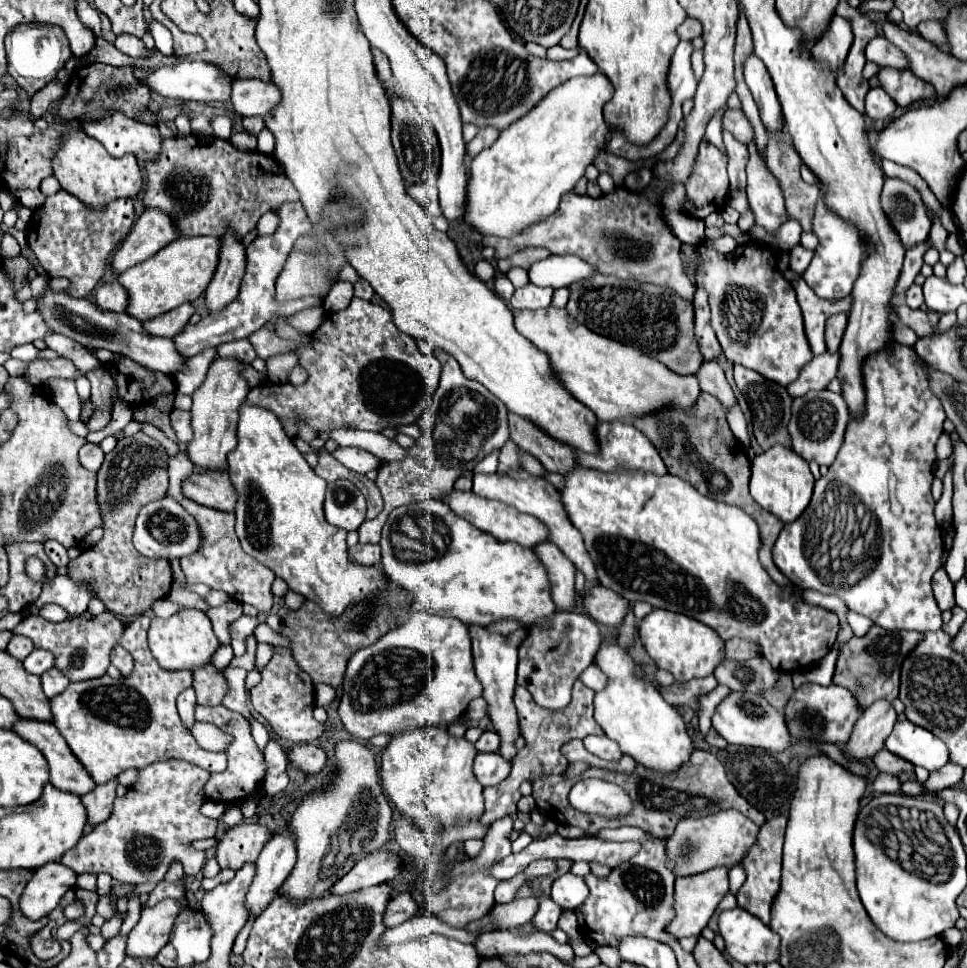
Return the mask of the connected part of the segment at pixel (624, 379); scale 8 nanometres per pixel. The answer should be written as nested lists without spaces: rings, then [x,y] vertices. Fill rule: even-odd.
[[[553,305],[535,311],[517,309],[513,317],[519,333],[549,355],[553,377],[577,401],[587,405],[597,419],[631,419],[637,417],[637,413],[649,413],[649,409],[669,403],[677,403],[687,409],[691,401],[697,399],[699,381],[695,375],[681,377],[639,349],[597,335],[595,331],[577,323],[567,309],[557,309]]]

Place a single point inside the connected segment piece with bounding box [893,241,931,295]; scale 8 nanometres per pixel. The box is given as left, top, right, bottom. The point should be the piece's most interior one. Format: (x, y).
(913, 261)

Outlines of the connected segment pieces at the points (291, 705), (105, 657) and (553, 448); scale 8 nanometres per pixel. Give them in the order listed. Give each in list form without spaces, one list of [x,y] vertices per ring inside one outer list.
[[[275,647],[271,661],[261,669],[261,683],[251,689],[251,705],[271,725],[273,733],[281,737],[281,741],[311,743],[319,739],[325,729],[325,725],[313,717],[313,681],[293,661],[293,655],[287,647]]]
[[[103,611],[101,615],[95,617],[87,617],[87,615],[69,617],[61,623],[47,621],[41,615],[29,615],[13,629],[13,633],[29,637],[33,645],[39,649],[51,651],[55,657],[55,667],[69,681],[83,681],[83,679],[103,677],[107,673],[107,667],[111,663],[109,653],[121,641],[123,629],[125,627],[117,615],[113,615],[111,611]]]
[[[509,413],[509,435],[511,441],[517,441],[517,445],[531,455],[535,455],[547,471],[555,471],[565,475],[571,467],[577,465],[573,461],[573,453],[569,453],[569,445],[553,439],[543,429],[539,429],[529,419]]]

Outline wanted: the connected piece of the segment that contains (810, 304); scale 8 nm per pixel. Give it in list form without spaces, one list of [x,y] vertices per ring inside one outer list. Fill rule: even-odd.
[[[803,277],[799,279],[793,279],[791,281],[795,293],[797,293],[797,301],[801,305],[801,311],[803,311],[803,317],[805,317],[805,333],[807,333],[807,339],[809,339],[809,345],[811,345],[811,351],[817,355],[817,353],[823,353],[826,351],[825,339],[823,339],[823,329],[825,329],[825,323],[831,315],[837,315],[837,313],[849,313],[851,309],[851,295],[843,297],[843,299],[821,299],[815,295],[815,291],[805,283]]]

